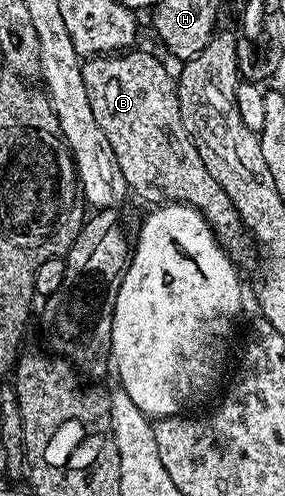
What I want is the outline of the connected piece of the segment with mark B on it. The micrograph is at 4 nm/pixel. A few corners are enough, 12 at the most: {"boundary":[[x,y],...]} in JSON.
{"boundary":[[148,51],[82,66],[129,188],[250,244],[186,133],[177,80]]}

